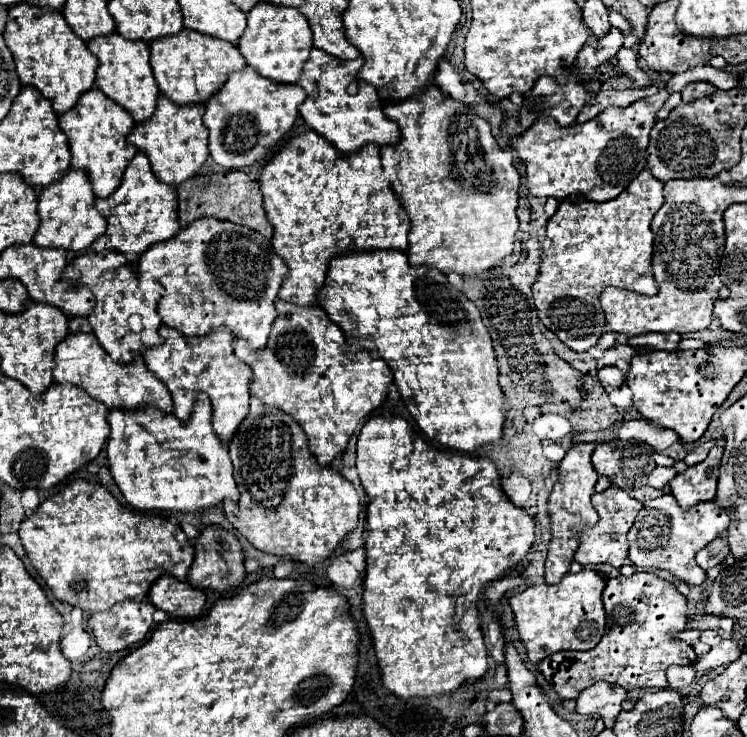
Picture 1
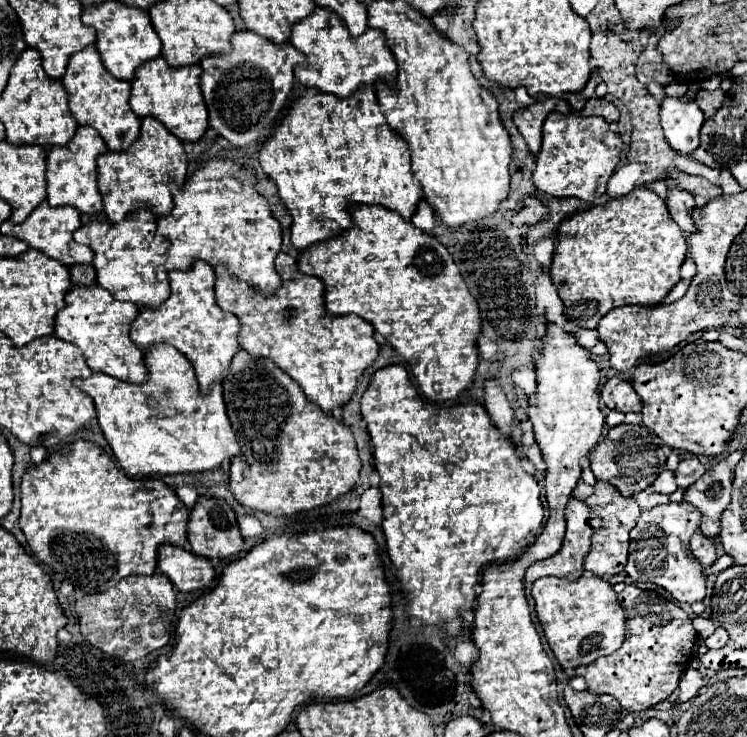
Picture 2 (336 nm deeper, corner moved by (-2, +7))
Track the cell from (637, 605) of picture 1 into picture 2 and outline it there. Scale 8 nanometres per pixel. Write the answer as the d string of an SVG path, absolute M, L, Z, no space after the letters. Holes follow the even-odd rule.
M626 585L618 595L618 601L626 611L628 635L624 645L608 657L600 657L586 667L578 667L576 675L586 679L590 691L616 697L626 711L646 711L666 701L678 687L680 675L686 671L694 653L692 647L696 643L696 631L688 613L672 601L662 599L656 603L642 603L640 589L636 585Z

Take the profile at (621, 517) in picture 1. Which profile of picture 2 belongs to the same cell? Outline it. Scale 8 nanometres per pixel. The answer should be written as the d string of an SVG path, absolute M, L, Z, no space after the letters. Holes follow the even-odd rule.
M598 481L594 487L594 493L586 499L590 509L600 517L602 525L592 535L592 549L586 555L584 569L594 573L596 577L612 577L624 571L626 559L628 559L628 533L636 525L640 517L640 507L634 501L634 497L622 497L614 485L608 485L606 481Z

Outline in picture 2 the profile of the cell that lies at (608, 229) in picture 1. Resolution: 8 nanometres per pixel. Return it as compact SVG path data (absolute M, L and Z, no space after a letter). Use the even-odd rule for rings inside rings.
M638 187L622 199L612 199L604 207L574 213L570 219L564 219L560 223L558 239L560 243L552 259L550 275L564 303L564 317L576 327L588 329L596 329L598 321L610 309L624 305L660 305L662 299L670 293L670 289L682 279L680 265L684 263L688 251L684 233L682 229L678 229L678 225L674 225L664 199L648 187Z

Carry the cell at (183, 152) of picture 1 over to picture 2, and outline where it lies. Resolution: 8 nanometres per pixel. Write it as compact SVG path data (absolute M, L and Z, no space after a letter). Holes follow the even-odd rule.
M162 57L146 61L134 73L130 107L138 117L152 115L164 123L164 127L182 141L198 141L208 129L208 111L200 91L200 65L188 65L182 69L170 69Z

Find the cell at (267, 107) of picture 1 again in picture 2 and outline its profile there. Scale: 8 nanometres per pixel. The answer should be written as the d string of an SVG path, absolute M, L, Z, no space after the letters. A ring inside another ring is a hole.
M248 29L232 35L232 51L200 61L200 87L208 105L210 125L236 147L258 141L276 121L294 81L294 65L306 63L294 45L274 45Z

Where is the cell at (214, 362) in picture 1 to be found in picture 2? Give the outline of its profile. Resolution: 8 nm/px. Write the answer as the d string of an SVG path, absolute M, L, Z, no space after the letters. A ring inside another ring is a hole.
M196 261L188 271L170 271L170 297L158 307L158 309L140 309L138 317L134 319L130 327L130 337L140 349L148 349L154 343L168 343L176 347L184 357L190 359L194 365L198 383L202 385L202 393L208 393L208 389L216 383L222 381L230 369L230 361L240 349L238 345L238 331L240 331L240 321L234 317L234 313L226 313L216 305L214 299L214 269L206 265L204 261Z

